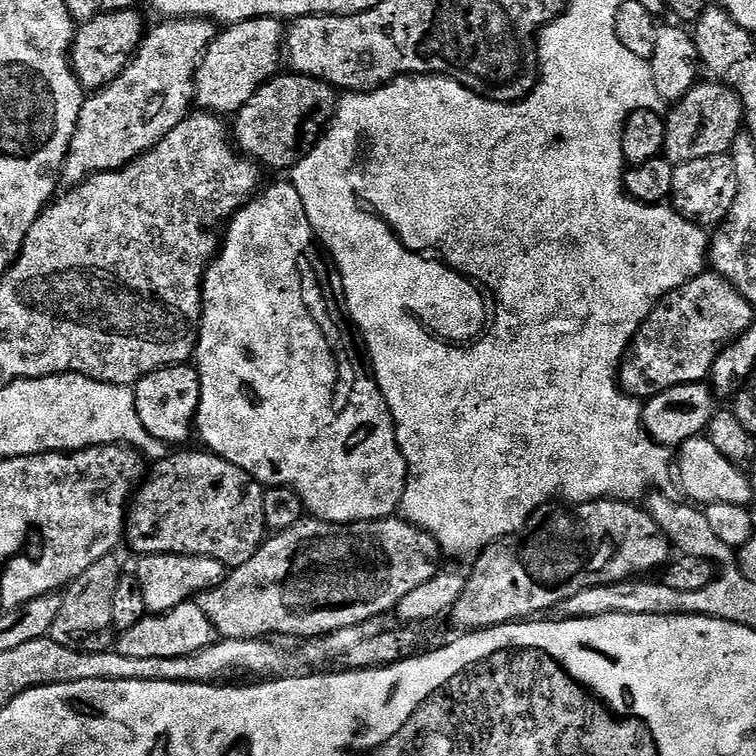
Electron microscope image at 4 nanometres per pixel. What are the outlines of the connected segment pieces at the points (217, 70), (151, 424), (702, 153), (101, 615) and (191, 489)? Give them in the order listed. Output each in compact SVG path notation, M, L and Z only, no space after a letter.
M259 16L217 31L196 71L195 103L203 111L213 114L239 112L263 84L281 71L282 53L286 48L286 28L280 24L283 23L277 17Z
M195 367L160 368L149 376L143 376L134 386L134 391L138 418L142 418L142 426L146 426L154 438L169 446L180 446L188 435L193 435L200 401L200 375Z
M719 82L704 83L696 83L683 98L671 105L672 113L667 113L664 122L666 142L662 155L672 164L685 164L686 162L694 162L698 158L714 158L731 153L732 143L736 141L737 136L741 135L742 129L745 127L744 107L740 101L740 95L733 88L727 88L725 84Z
M115 555L98 558L94 566L82 570L62 592L62 610L54 618L50 638L60 646L83 652L107 652L113 647L118 633L114 626L114 590L122 575L120 564Z
M207 450L200 452L173 451L164 460L151 465L151 475L137 487L129 505L124 526L126 544L140 556L178 554L179 556L209 556L231 570L250 562L266 539L266 513L262 506L265 485L257 482L246 470L234 466L226 458Z

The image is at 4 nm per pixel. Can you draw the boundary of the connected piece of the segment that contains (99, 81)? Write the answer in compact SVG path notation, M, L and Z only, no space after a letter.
M127 8L121 12L104 12L101 15L83 21L77 27L72 40L70 59L72 73L86 90L105 88L132 61L145 38L146 27L136 8Z

